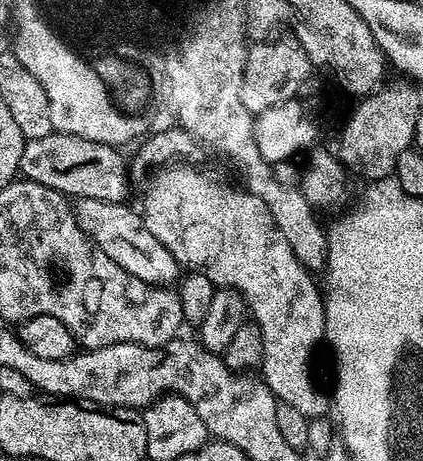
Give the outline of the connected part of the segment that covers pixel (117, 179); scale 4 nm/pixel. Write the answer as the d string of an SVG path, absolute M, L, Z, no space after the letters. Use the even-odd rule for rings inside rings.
M55 133L39 139L27 139L24 145L24 157L20 157L20 171L27 179L44 185L48 189L56 189L67 197L79 199L95 199L109 203L121 203L126 195L126 163L122 160L123 152L116 147L109 147L96 141L88 141L84 137Z

